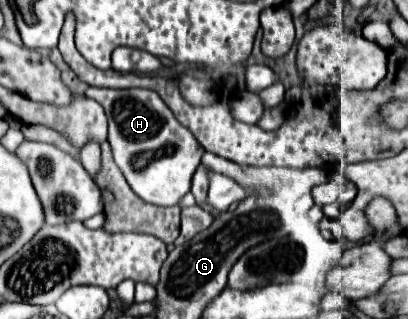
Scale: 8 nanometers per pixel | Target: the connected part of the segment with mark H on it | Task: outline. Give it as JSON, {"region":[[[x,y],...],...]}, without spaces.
{"region":[[[88,88],[84,94],[96,100],[108,116],[108,142],[130,188],[148,204],[178,204],[178,200],[190,192],[190,180],[200,166],[200,156],[204,154],[204,148],[200,148],[192,132],[178,124],[172,110],[152,90]]]}

